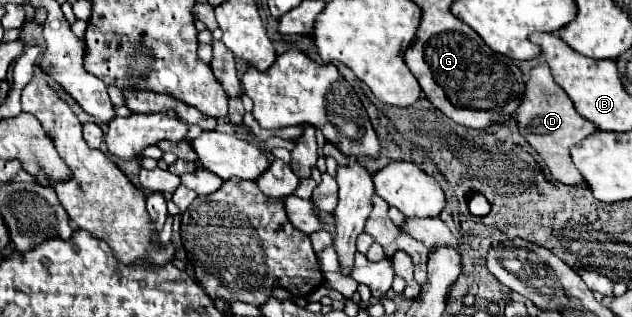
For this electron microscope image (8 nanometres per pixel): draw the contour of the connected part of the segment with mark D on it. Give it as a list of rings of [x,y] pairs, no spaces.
[[[539,63],[529,71],[529,81],[525,83],[525,95],[521,99],[521,105],[515,111],[515,121],[519,127],[519,133],[525,137],[525,141],[541,155],[541,159],[547,163],[551,175],[555,181],[565,185],[579,185],[583,183],[583,177],[579,175],[577,167],[571,163],[569,147],[581,143],[587,135],[595,133],[595,127],[587,123],[575,107],[571,107],[571,101],[567,99],[567,93],[561,91],[561,87],[551,79],[551,71],[547,63]]]

